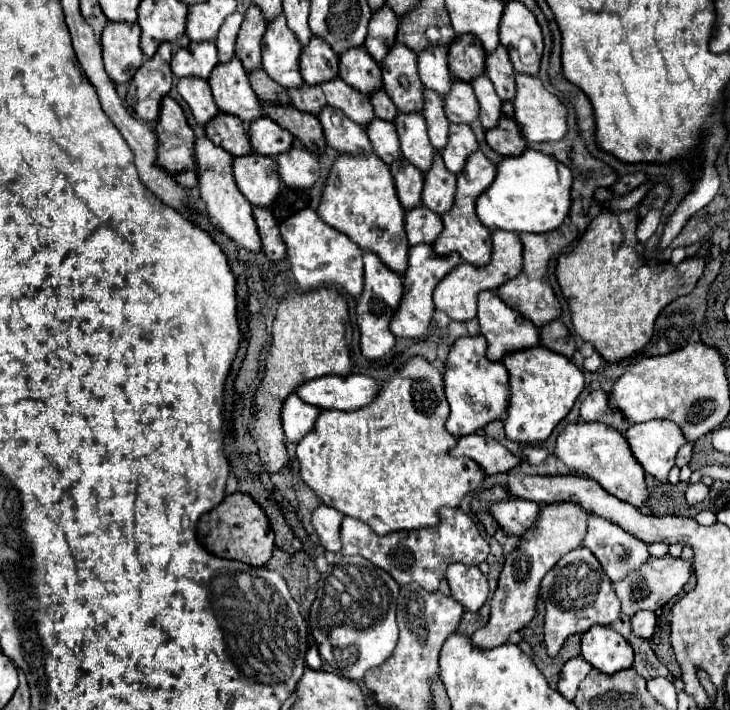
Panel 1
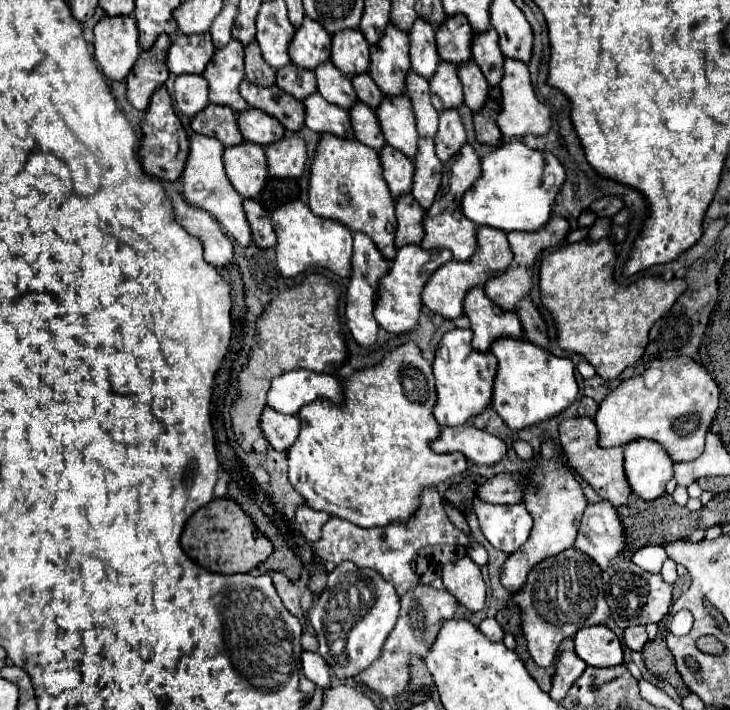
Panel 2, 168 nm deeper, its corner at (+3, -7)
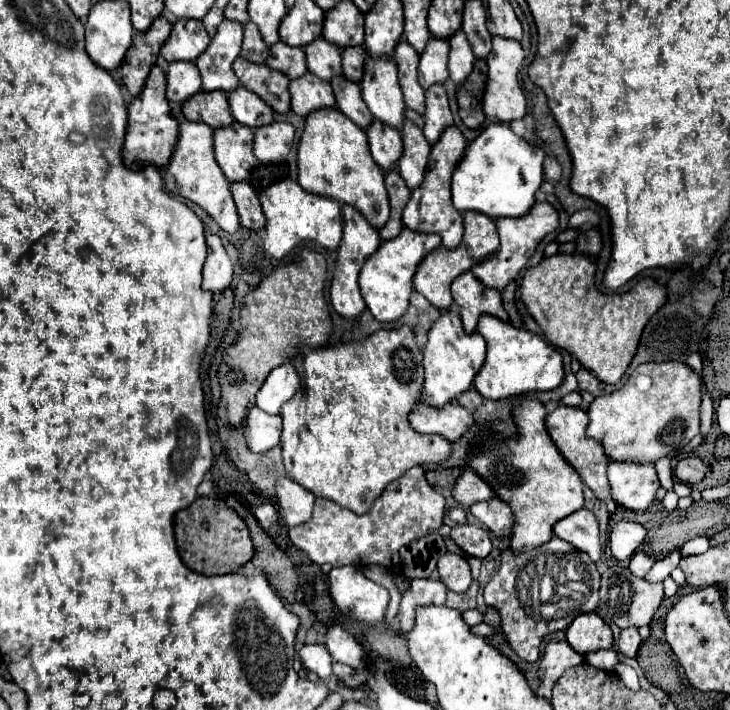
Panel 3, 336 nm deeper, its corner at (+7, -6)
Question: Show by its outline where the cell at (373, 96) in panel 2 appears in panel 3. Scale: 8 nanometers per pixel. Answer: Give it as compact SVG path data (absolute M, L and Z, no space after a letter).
M345 48L343 50L343 76L347 80L361 84L365 72L365 52L363 48Z

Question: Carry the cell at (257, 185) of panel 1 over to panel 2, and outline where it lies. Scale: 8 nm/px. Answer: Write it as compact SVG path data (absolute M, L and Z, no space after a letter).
M243 141L241 145L225 147L223 153L225 171L241 197L255 199L267 179L267 161L265 161L265 147L257 143Z

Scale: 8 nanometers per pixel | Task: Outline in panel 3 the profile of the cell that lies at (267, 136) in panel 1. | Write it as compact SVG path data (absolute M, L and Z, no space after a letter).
M237 88L233 96L229 96L229 106L233 118L249 128L261 128L273 122L273 110L257 94L245 88Z

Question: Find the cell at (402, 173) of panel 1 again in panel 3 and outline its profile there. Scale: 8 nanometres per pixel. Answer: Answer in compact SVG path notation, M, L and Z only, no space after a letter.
M375 120L367 130L367 138L371 146L371 156L379 164L379 168L383 172L389 172L389 168L397 168L403 152L401 134Z

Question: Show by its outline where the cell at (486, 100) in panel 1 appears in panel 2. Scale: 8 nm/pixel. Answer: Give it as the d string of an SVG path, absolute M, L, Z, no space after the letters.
M465 61L457 65L457 73L463 85L463 101L471 111L479 111L487 101L489 83L475 61Z

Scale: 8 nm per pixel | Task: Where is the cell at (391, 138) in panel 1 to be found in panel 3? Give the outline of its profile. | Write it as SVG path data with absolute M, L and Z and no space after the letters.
M343 74L335 76L331 86L333 86L335 100L337 100L337 108L351 122L355 122L361 130L367 130L373 122L373 116L371 116L367 104L361 100L361 86L355 82L349 82Z

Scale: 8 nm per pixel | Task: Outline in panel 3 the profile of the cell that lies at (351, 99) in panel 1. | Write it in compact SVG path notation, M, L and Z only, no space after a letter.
M323 38L309 44L305 48L305 56L307 56L309 72L313 72L317 78L325 82L331 82L333 76L339 76L343 72L341 70L341 62L343 62L341 52Z

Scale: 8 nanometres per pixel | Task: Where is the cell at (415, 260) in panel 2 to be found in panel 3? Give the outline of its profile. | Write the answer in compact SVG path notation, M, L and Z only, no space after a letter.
M403 228L403 232L397 238L381 244L379 250L365 260L359 274L359 288L367 308L379 322L399 320L407 312L409 296L413 292L413 276L421 260L439 246L441 238L437 234L419 234L409 228Z

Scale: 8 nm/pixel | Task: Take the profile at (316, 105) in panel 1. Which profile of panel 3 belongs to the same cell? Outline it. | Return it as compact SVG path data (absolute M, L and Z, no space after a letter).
M277 42L269 50L267 66L271 70L283 72L289 80L297 80L307 74L307 64L305 64L305 52L301 48L291 48L283 42Z

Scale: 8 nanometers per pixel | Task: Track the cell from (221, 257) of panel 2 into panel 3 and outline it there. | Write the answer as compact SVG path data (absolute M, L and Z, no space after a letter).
M207 234L207 260L203 268L203 288L215 292L219 296L233 278L233 264L225 252L225 246L217 234Z

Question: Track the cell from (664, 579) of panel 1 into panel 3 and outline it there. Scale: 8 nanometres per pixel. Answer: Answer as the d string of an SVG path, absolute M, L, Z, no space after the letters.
M611 566L601 576L601 588L599 588L599 608L597 614L601 614L605 620L615 622L621 630L623 628L639 628L651 622L653 614L657 612L661 600L663 600L663 584L647 582L645 578L639 578L631 574L625 566Z

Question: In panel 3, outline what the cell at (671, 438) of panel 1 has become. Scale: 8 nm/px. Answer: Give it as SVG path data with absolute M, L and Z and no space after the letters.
M611 460L607 476L613 500L629 510L647 510L655 500L655 492L661 486L655 464Z

